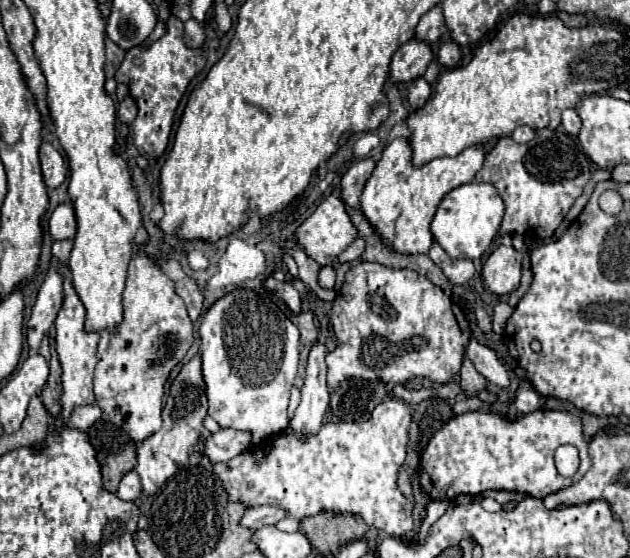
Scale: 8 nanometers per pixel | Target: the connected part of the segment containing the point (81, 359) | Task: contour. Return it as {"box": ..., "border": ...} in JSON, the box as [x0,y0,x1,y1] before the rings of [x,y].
{"box":[55,277,99,419],"border":[[[65,277],[65,283],[63,283],[63,295],[65,295],[65,301],[63,301],[63,305],[61,305],[59,313],[57,313],[57,319],[55,319],[55,329],[57,329],[57,353],[59,353],[61,367],[63,367],[63,377],[61,377],[61,379],[63,379],[63,395],[61,395],[61,407],[63,407],[63,411],[61,411],[61,415],[59,415],[57,419],[61,419],[61,417],[69,417],[71,411],[73,411],[73,407],[77,407],[77,405],[89,405],[89,403],[95,401],[95,395],[93,395],[93,371],[95,371],[95,365],[97,365],[95,353],[97,353],[97,341],[99,341],[99,333],[95,333],[95,331],[87,331],[87,329],[85,329],[85,305],[81,303],[79,295],[75,293],[75,287],[73,287],[73,283],[71,283],[69,277]]]}

